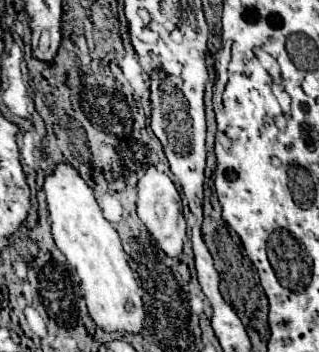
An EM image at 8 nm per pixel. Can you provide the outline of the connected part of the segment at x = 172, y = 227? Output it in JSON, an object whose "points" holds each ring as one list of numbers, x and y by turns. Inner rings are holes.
{"points":[[148,167,146,175,138,181,138,217,146,225,148,233,152,239,158,243,158,247,168,255,168,257,178,257,182,253,184,237,186,237,186,221,182,215,182,203,180,203,180,193,170,181,170,177,156,167]]}

